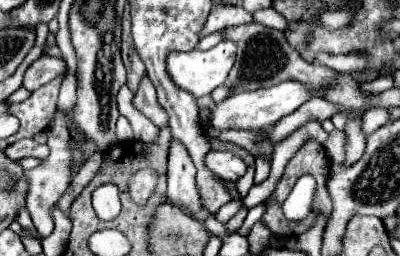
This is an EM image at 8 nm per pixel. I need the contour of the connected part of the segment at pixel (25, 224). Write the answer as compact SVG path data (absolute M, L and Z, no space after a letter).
M26 207L20 210L20 214L18 214L18 218L16 220L21 225L21 227L28 229L34 237L41 239L41 236L38 234L36 228L33 225L31 216Z

